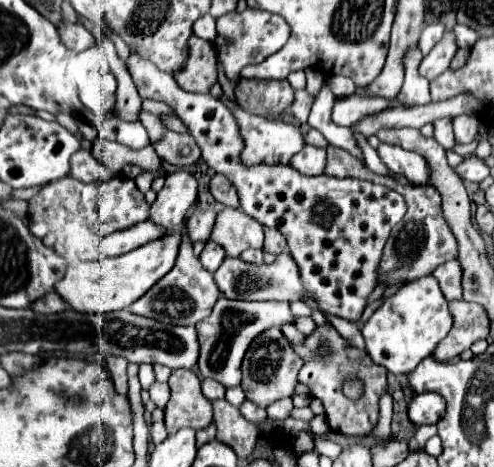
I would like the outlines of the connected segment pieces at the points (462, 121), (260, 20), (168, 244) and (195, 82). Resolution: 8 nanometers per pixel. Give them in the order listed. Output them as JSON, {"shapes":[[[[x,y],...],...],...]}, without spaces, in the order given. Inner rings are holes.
{"shapes":[[[[460,115],[460,117],[454,117],[452,121],[454,125],[454,135],[456,135],[456,141],[466,145],[466,143],[472,143],[472,139],[476,137],[476,115]]],[[[246,9],[242,13],[232,11],[232,13],[222,15],[216,21],[216,31],[218,35],[230,39],[226,47],[218,47],[218,55],[222,59],[228,79],[240,79],[238,71],[242,67],[252,65],[252,63],[262,63],[262,59],[276,53],[290,37],[290,25],[282,17],[268,11],[252,11],[252,9]]],[[[170,233],[154,243],[146,243],[134,251],[128,251],[118,257],[102,257],[98,261],[78,261],[70,263],[64,277],[54,285],[54,291],[66,299],[70,309],[80,313],[110,313],[118,309],[130,307],[136,299],[140,299],[154,283],[158,283],[176,263],[180,247],[180,235]]],[[[196,35],[188,39],[188,57],[184,67],[174,73],[176,83],[184,91],[208,93],[212,83],[216,83],[216,49],[210,41]]]]}

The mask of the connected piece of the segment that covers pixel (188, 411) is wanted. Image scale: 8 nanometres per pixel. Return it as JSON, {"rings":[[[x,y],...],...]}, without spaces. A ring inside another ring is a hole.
{"rings":[[[176,369],[170,379],[172,397],[166,405],[166,429],[172,435],[180,427],[194,427],[196,431],[212,423],[212,403],[200,391],[200,379],[194,371]]]}

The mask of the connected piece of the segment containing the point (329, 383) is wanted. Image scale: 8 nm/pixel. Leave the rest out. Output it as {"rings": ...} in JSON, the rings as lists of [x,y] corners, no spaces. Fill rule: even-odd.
{"rings":[[[330,323],[320,325],[302,345],[292,343],[292,347],[294,347],[294,351],[298,351],[298,355],[302,359],[306,359],[304,367],[300,369],[298,379],[300,379],[300,383],[310,387],[312,397],[318,397],[324,403],[330,429],[344,433],[344,435],[372,433],[378,423],[378,399],[386,389],[386,367],[374,363],[366,351],[352,347],[352,343],[346,341],[344,337],[340,337],[340,333]],[[322,343],[328,347],[328,351],[320,355],[318,349]],[[348,379],[358,379],[364,385],[364,393],[356,401],[348,399],[342,393],[342,381],[348,381]]]}

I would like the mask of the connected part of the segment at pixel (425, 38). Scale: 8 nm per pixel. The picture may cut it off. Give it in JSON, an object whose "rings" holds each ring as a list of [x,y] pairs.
{"rings":[[[432,23],[432,25],[424,27],[424,31],[420,35],[420,43],[418,43],[422,55],[426,55],[434,47],[434,43],[438,43],[442,39],[442,33],[444,33],[444,29],[440,23]]]}

